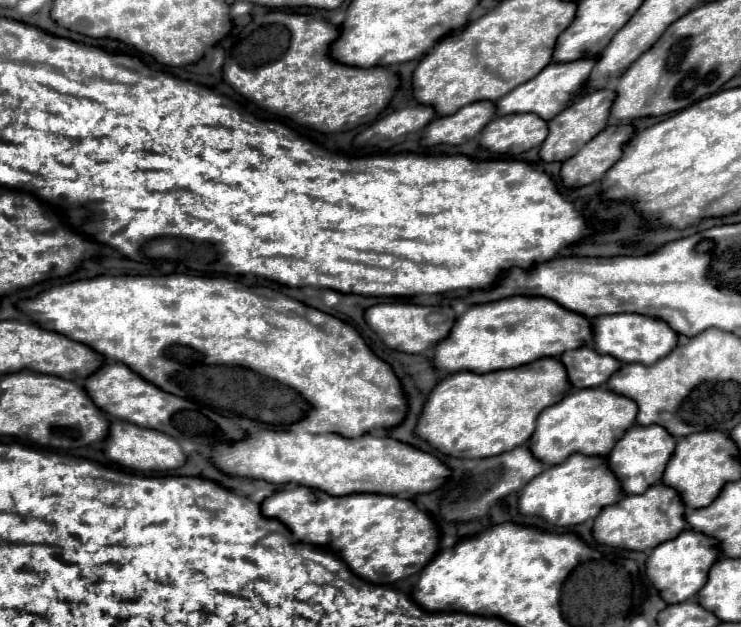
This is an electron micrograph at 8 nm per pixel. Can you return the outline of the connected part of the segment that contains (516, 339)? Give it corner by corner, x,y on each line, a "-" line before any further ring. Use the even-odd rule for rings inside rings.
507,297
493,303
471,305
457,317
453,331
433,347
433,367
443,373
489,373
513,369
543,357
559,357
563,351
591,345
591,323
545,297

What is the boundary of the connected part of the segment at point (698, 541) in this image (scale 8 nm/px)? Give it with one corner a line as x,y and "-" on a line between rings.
685,529
681,535
677,535
677,539
669,539
665,543
659,543
651,555
647,557
647,579
651,581
651,585
659,591
661,599
667,605
675,605
675,603
683,603
683,601
691,601
697,591
705,585
705,575
709,571
709,567
713,565
713,561
719,555
719,547
713,539

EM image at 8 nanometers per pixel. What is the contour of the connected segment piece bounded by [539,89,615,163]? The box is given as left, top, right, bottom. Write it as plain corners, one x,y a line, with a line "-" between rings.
613,89
591,91
591,93
583,95
579,101
571,103
565,111
555,115
551,121
547,121
549,135
547,135
547,139
543,141
543,145
539,149
541,161
545,161
545,163
551,163
551,161
563,163
565,159
573,157
585,143
589,143
597,133
601,133
605,129
605,125
607,125
609,109
613,105
613,99
615,99
615,91

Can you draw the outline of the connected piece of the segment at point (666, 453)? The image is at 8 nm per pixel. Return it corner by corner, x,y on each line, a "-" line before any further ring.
633,425
625,435
615,443
613,451
607,455
609,469
615,473
617,481
621,483
623,495
639,495
641,491
647,491
653,483
661,481
663,469
675,449
675,439
659,425

